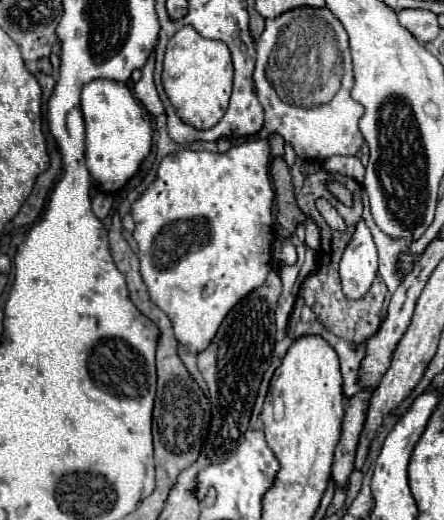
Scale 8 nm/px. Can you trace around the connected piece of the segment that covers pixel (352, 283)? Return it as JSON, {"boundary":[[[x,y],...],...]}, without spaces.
{"boundary":[[[365,221],[357,223],[357,231],[341,257],[339,275],[349,299],[361,299],[377,277],[377,249]]]}

